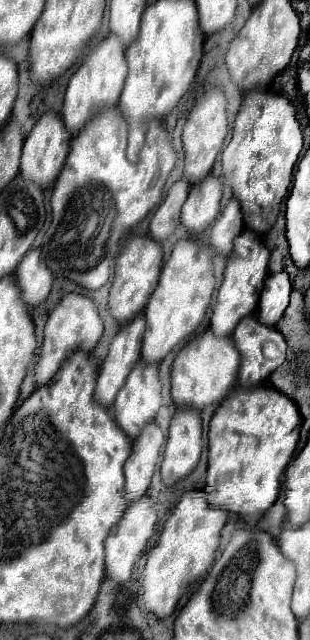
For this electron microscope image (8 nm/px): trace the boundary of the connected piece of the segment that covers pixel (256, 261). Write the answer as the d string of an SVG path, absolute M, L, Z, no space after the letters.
M246 229L234 239L234 253L230 253L228 257L224 279L218 289L216 307L214 307L212 321L210 321L210 329L214 331L214 335L230 337L234 331L234 325L238 325L242 317L256 311L258 297L262 293L262 285L268 275L268 259L270 259L270 251L266 249L266 245L262 245L262 239L256 233L250 233Z

